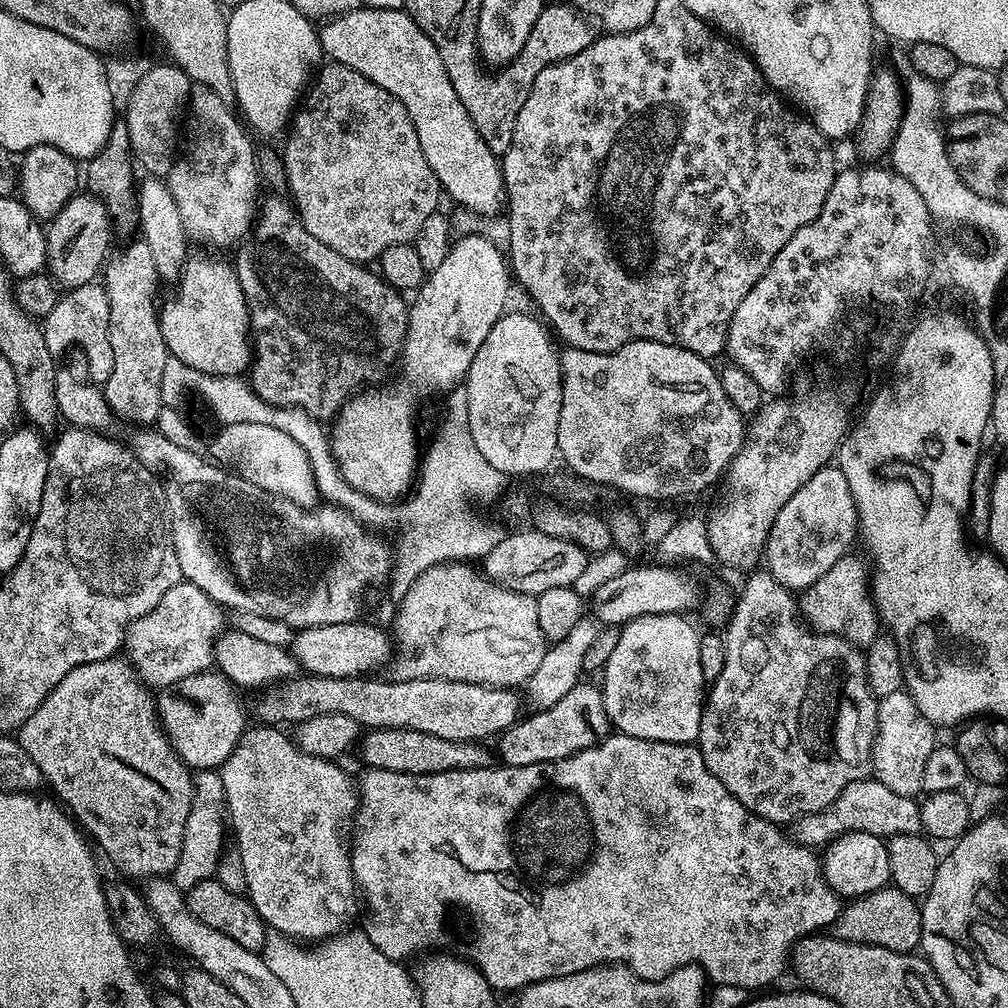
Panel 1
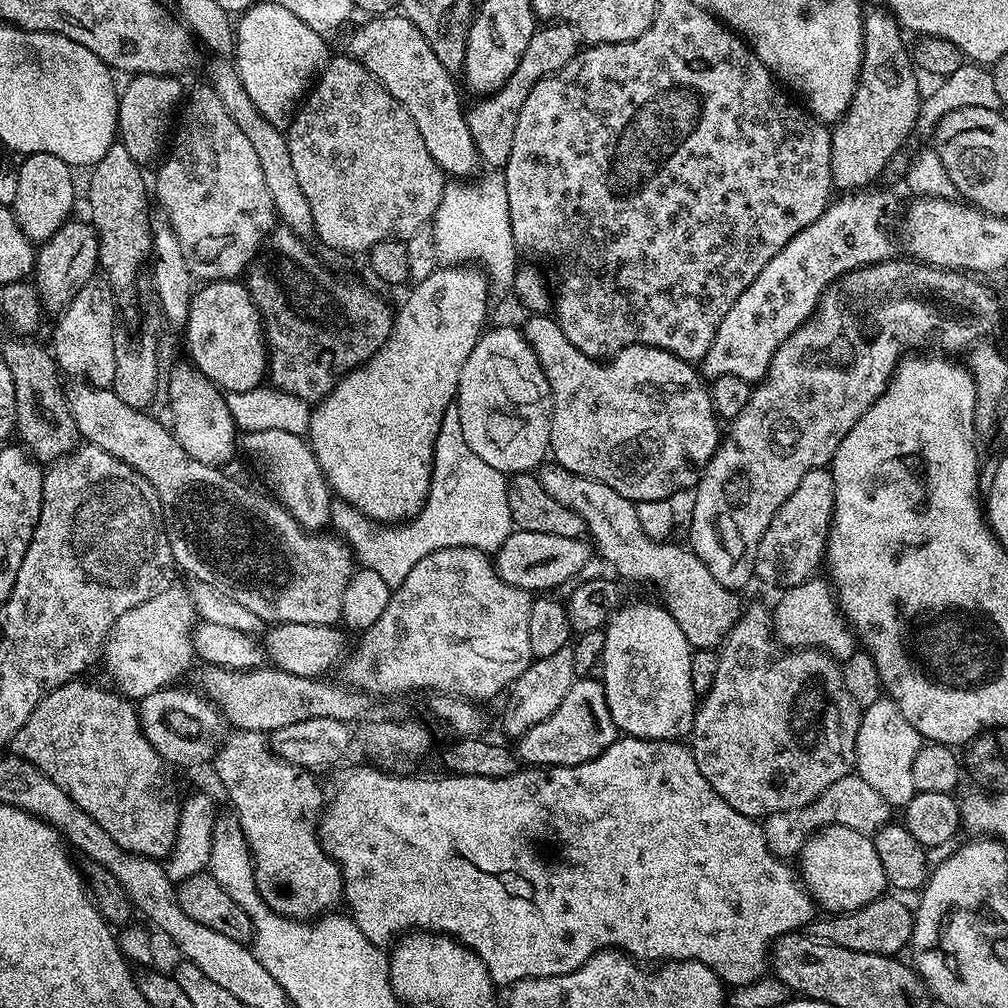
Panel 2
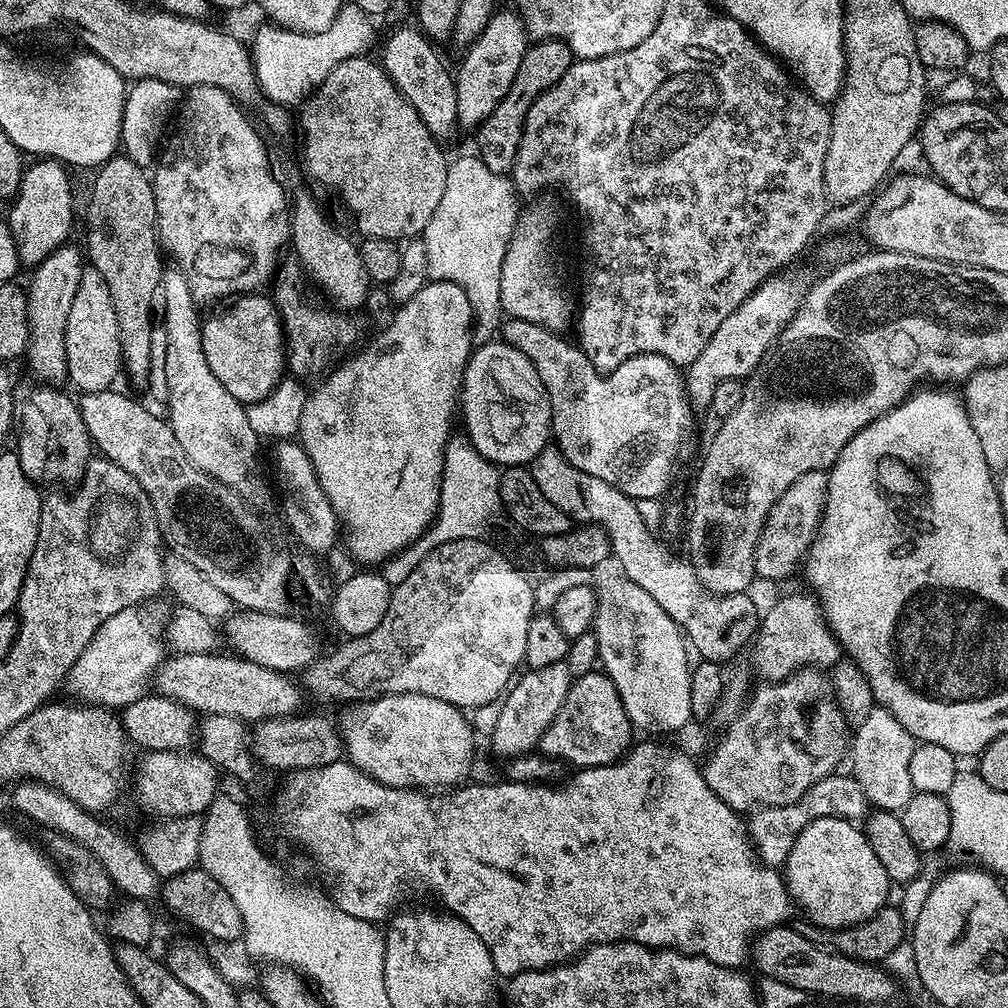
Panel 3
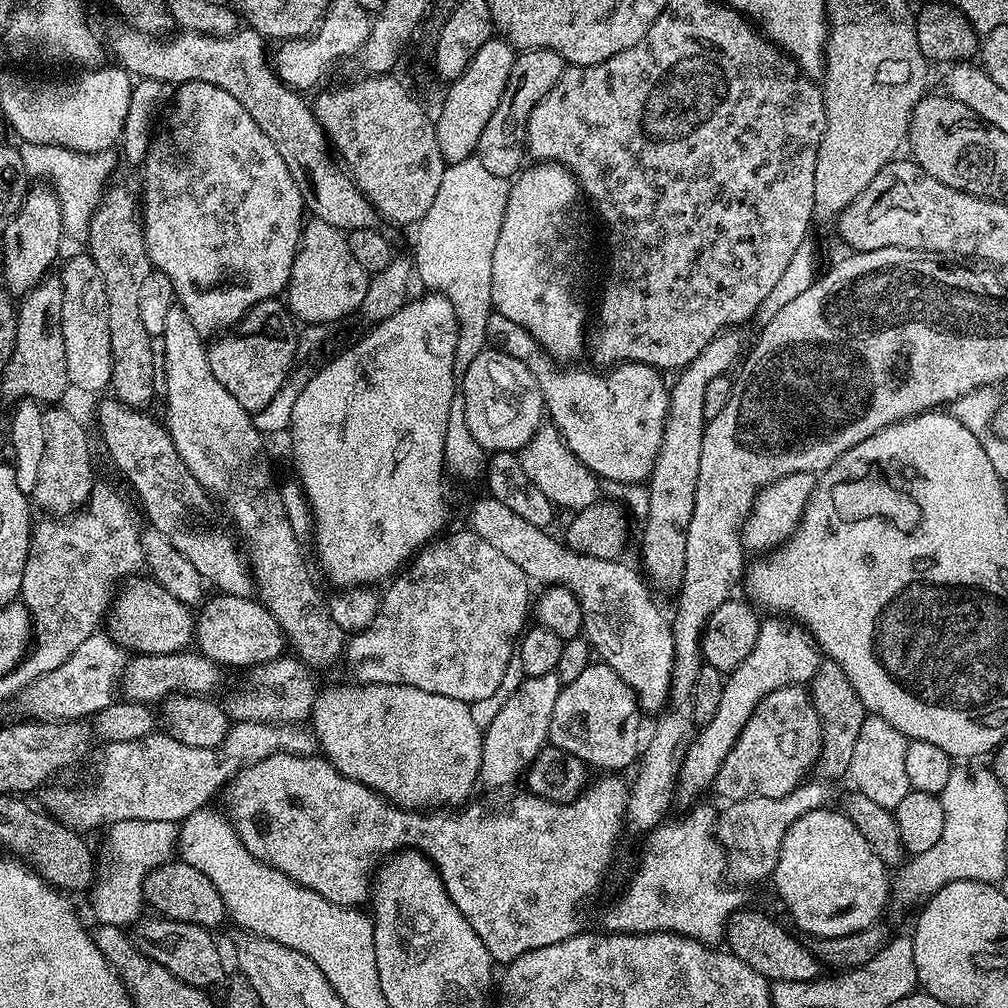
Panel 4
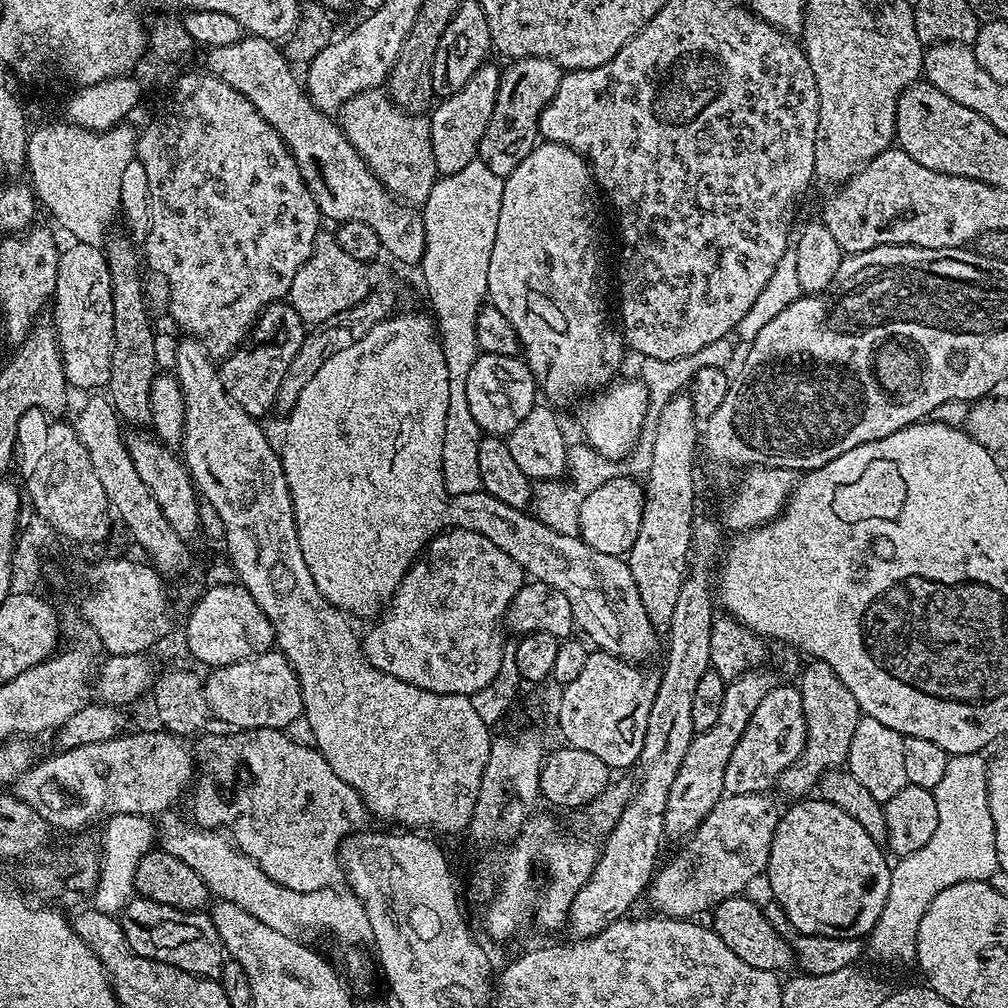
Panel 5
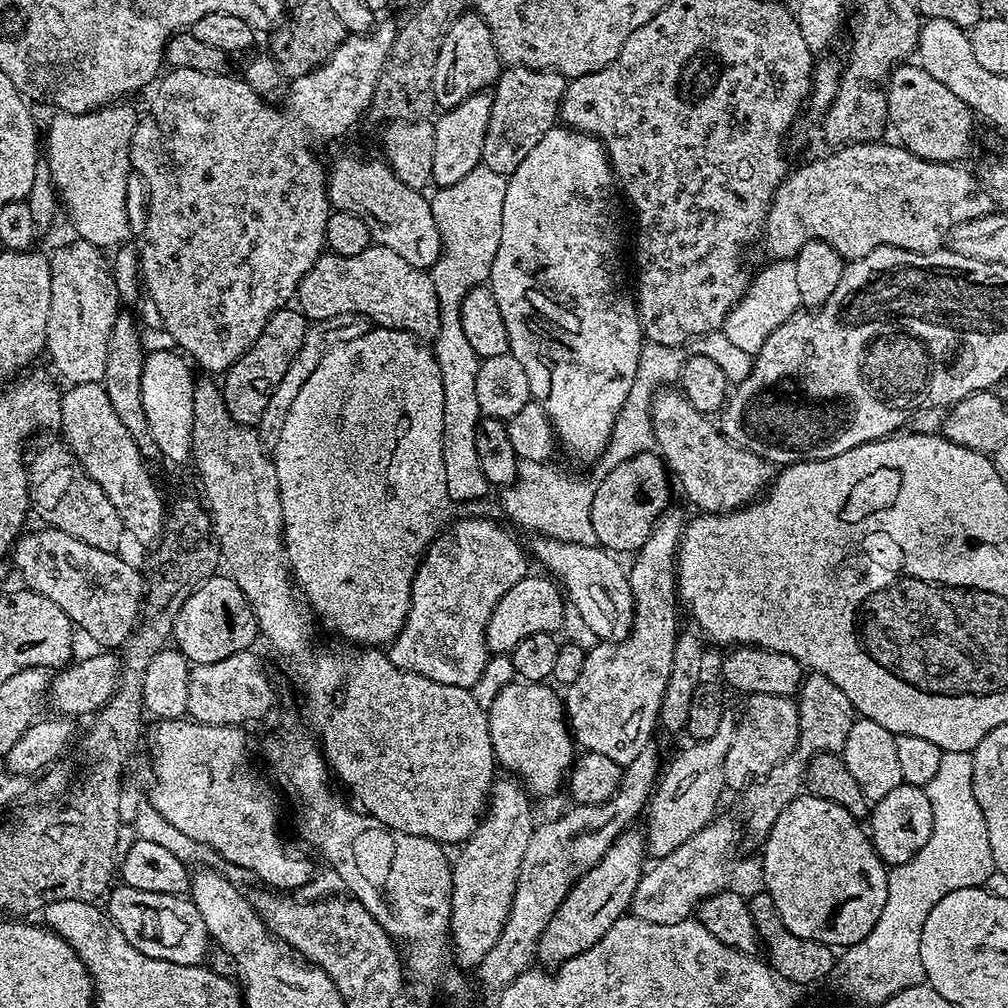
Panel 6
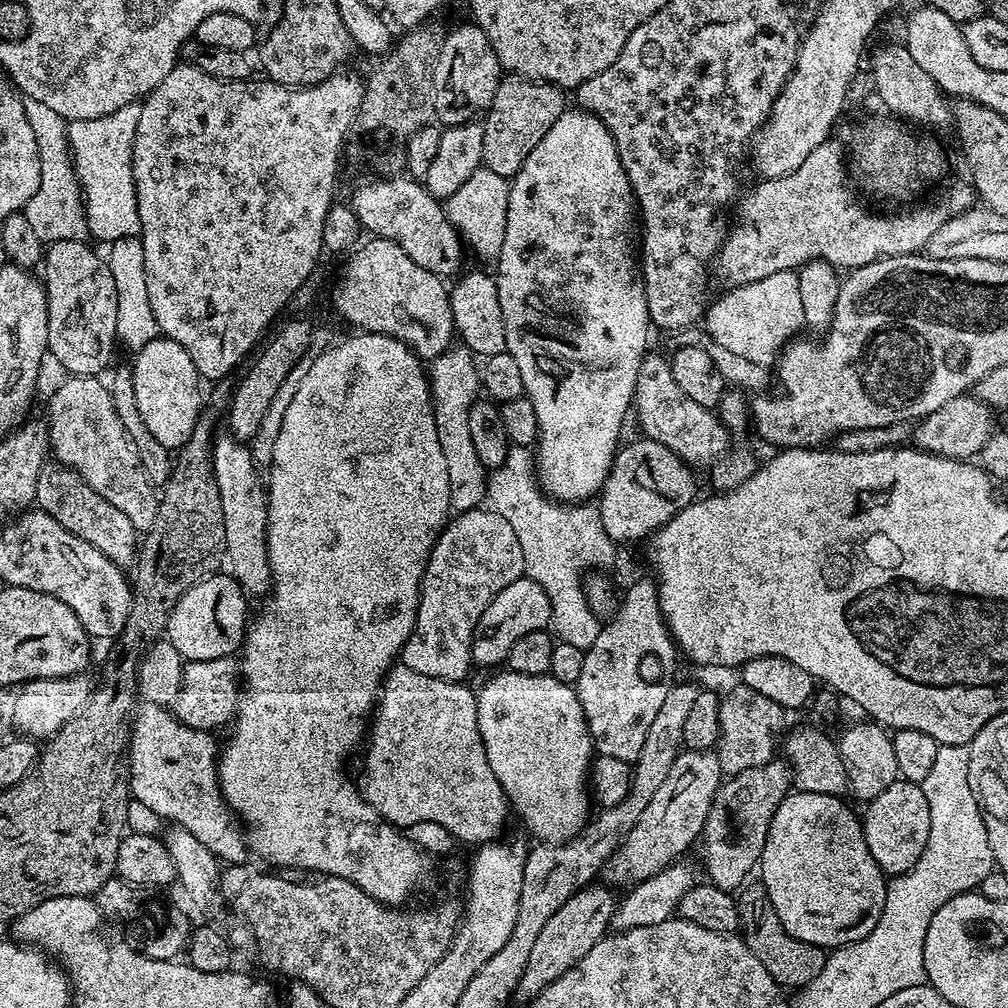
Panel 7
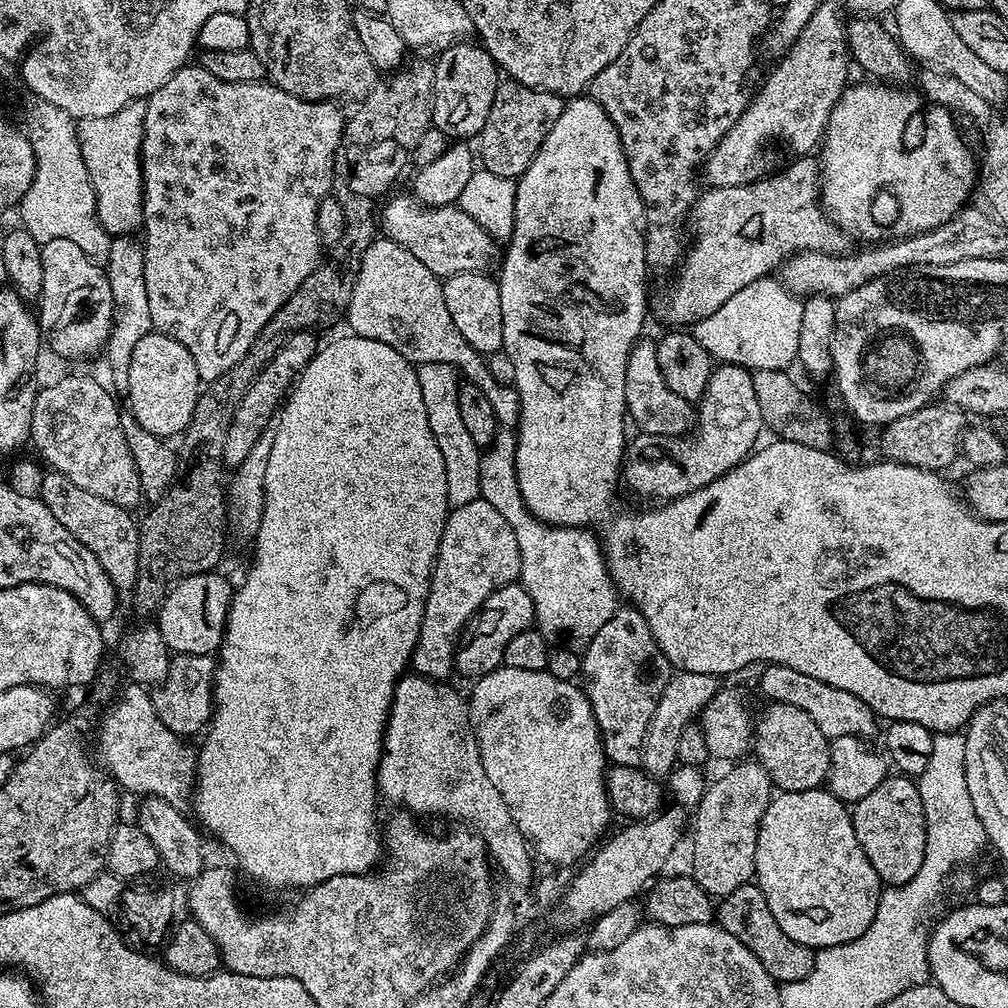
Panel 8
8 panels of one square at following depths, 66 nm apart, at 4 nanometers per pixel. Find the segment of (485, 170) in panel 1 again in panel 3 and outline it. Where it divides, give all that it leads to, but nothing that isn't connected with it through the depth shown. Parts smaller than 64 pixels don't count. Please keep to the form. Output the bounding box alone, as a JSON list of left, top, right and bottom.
[378,28,457,138]

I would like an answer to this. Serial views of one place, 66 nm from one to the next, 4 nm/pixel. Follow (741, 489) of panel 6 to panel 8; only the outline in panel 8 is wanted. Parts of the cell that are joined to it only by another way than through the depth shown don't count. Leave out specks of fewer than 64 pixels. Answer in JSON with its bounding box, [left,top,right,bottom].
[625,337,696,436]

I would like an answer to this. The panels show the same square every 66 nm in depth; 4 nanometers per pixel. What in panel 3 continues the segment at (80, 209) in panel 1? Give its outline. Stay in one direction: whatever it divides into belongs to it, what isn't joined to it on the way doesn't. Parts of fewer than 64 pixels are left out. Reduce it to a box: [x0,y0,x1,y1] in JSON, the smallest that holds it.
[26,242,86,386]

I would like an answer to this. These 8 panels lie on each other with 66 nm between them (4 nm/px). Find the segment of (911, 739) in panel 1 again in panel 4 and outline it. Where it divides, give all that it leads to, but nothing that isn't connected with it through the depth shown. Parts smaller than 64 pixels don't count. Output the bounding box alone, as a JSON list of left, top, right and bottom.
[848,715,910,810]

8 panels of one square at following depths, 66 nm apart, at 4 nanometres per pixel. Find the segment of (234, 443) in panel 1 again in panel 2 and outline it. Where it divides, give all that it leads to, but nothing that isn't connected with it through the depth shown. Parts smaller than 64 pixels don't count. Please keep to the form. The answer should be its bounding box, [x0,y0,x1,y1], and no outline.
[242,430,334,532]

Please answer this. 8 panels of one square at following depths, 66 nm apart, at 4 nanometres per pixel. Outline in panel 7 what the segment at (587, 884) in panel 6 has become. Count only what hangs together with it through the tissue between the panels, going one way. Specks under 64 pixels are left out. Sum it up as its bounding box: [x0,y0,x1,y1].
[516,887,618,1002]

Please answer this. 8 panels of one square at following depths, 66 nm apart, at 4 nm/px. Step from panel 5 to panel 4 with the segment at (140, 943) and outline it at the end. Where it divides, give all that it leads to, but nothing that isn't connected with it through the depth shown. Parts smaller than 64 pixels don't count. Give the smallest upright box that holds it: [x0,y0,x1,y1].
[134,919,225,990]

